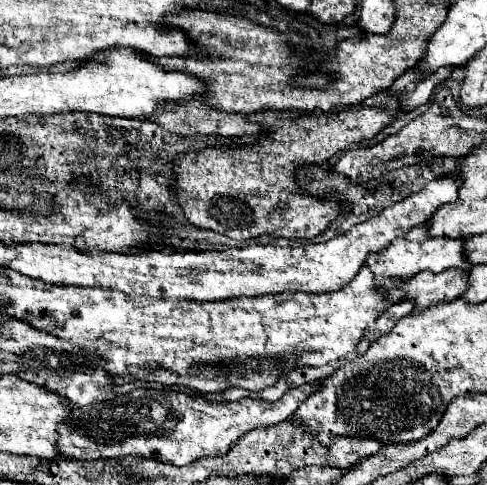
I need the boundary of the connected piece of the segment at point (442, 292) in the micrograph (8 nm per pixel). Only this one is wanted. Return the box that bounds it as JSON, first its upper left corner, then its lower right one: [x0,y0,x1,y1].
[405,269,469,313]

